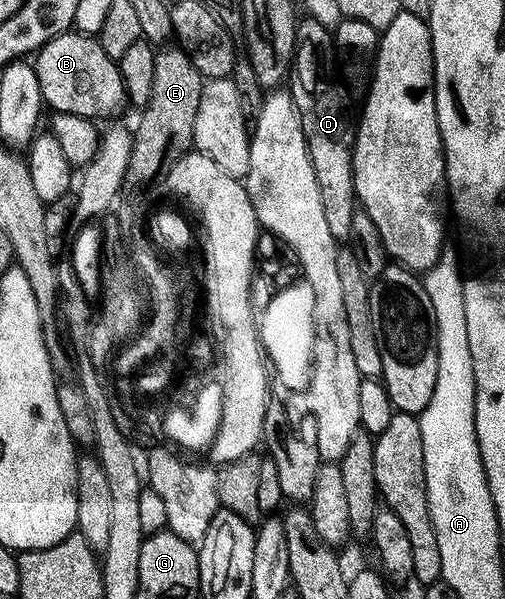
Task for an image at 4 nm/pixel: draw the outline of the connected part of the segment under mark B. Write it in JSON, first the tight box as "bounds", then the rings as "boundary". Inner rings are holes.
{"bounds":[34,31,128,119],"boundary":[[[68,31],[49,39],[34,54],[37,83],[41,87],[44,106],[48,110],[92,119],[115,117],[128,104],[125,83],[116,61],[105,55],[98,36]]]}

